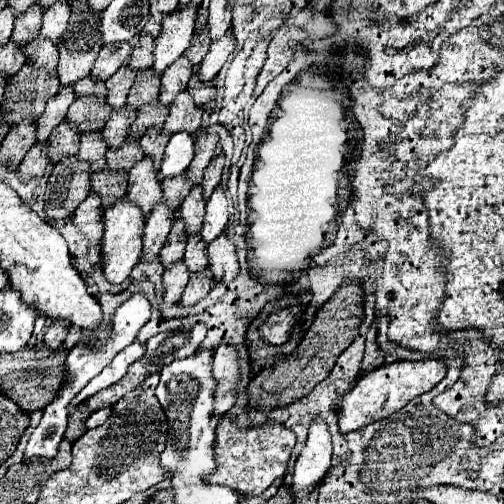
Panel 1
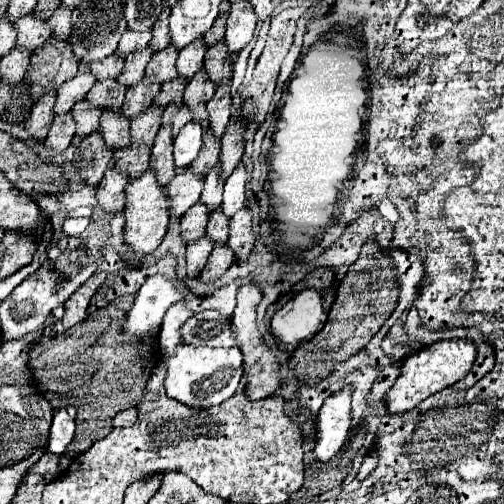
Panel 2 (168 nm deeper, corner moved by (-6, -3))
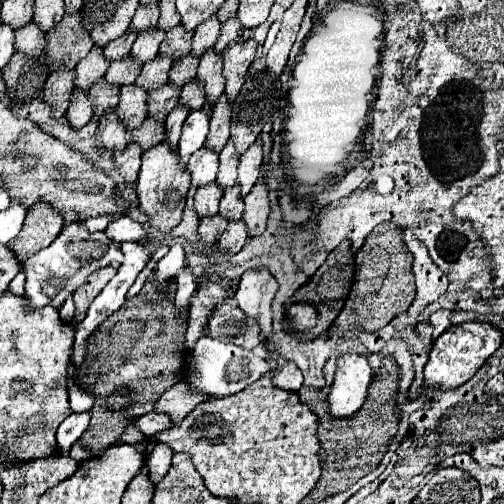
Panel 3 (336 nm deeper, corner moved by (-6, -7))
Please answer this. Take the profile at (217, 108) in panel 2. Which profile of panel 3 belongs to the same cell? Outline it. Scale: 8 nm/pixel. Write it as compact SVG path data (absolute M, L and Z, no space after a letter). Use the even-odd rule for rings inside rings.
M248 38L248 40L238 40L230 48L226 48L226 52L222 56L224 58L222 74L226 78L224 96L228 96L230 102L234 102L234 98L238 96L238 92L244 84L244 76L254 58L254 52L256 52L256 42L252 38Z

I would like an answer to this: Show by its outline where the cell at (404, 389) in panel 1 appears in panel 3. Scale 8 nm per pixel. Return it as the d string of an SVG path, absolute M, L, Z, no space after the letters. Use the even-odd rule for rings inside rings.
M464 322L450 326L438 340L434 340L428 362L424 366L424 388L454 390L468 382L478 368L496 352L500 346L500 330L484 322Z

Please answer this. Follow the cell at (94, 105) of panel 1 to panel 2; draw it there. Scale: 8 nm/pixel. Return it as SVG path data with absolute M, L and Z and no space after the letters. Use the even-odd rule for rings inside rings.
M102 80L102 82L96 82L92 86L86 100L90 100L90 104L102 106L104 110L108 110L108 108L120 110L126 90L128 90L128 86L120 84L118 80Z

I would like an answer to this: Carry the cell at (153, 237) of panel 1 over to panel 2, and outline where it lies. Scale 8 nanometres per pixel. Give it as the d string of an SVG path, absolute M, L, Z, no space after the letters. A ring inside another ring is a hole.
M190 168L178 170L178 174L172 178L172 182L166 188L170 194L170 204L172 204L170 208L172 220L182 218L182 214L198 202L202 188L204 188L204 176L194 174Z

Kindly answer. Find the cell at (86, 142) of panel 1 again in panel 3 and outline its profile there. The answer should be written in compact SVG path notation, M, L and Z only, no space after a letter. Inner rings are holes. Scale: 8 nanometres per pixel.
M134 84L120 88L120 104L116 112L126 130L136 130L142 126L142 120L146 120L146 100L146 92Z

